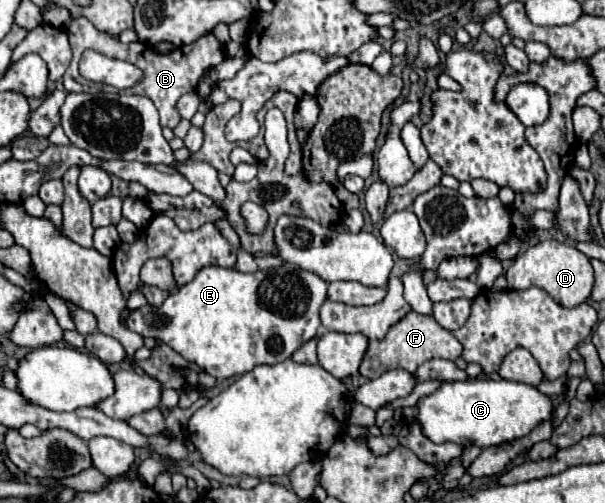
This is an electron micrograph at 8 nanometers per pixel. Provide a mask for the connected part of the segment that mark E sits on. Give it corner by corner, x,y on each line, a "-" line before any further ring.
284,264
280,268
260,270
252,274
244,274
234,268
206,266
196,274
192,282
172,292
160,308
144,306
144,310
130,312
126,326
140,336
154,336
156,340
166,342
184,360
196,362
216,380
224,380
246,374
256,364
278,364
282,360
288,360
306,340
314,338
320,328
318,312
322,302
326,300
326,290
328,284
320,276
294,264

